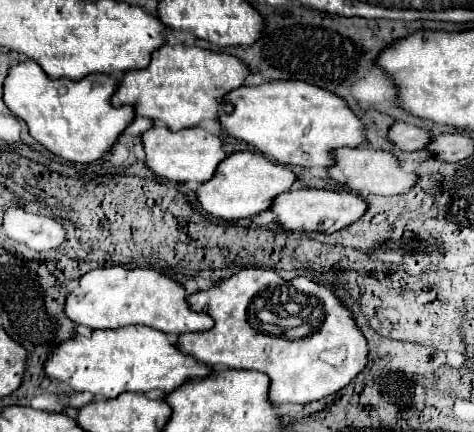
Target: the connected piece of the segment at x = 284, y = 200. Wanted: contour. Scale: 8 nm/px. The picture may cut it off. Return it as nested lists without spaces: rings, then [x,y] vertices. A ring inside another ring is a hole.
[[[291,190],[275,198],[271,210],[279,216],[279,226],[291,232],[337,232],[351,226],[367,212],[367,202],[351,190]]]

